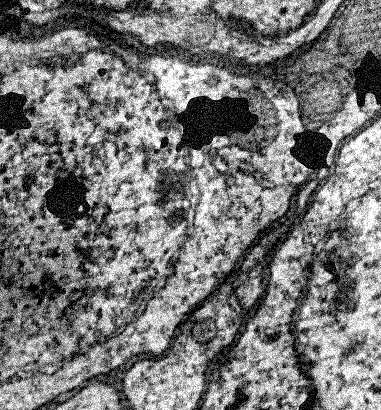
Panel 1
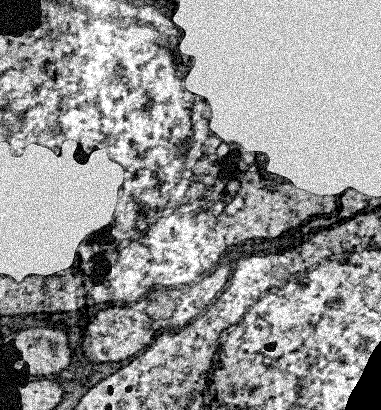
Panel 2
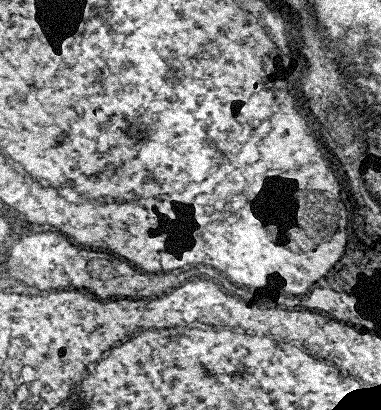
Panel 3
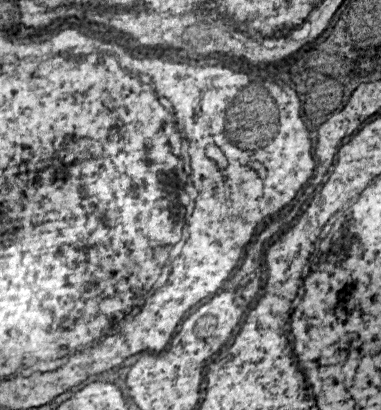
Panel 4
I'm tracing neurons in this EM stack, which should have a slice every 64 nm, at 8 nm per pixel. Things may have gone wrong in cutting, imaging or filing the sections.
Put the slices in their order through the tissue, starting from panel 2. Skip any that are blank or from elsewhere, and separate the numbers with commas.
2, 3, 4, 1

